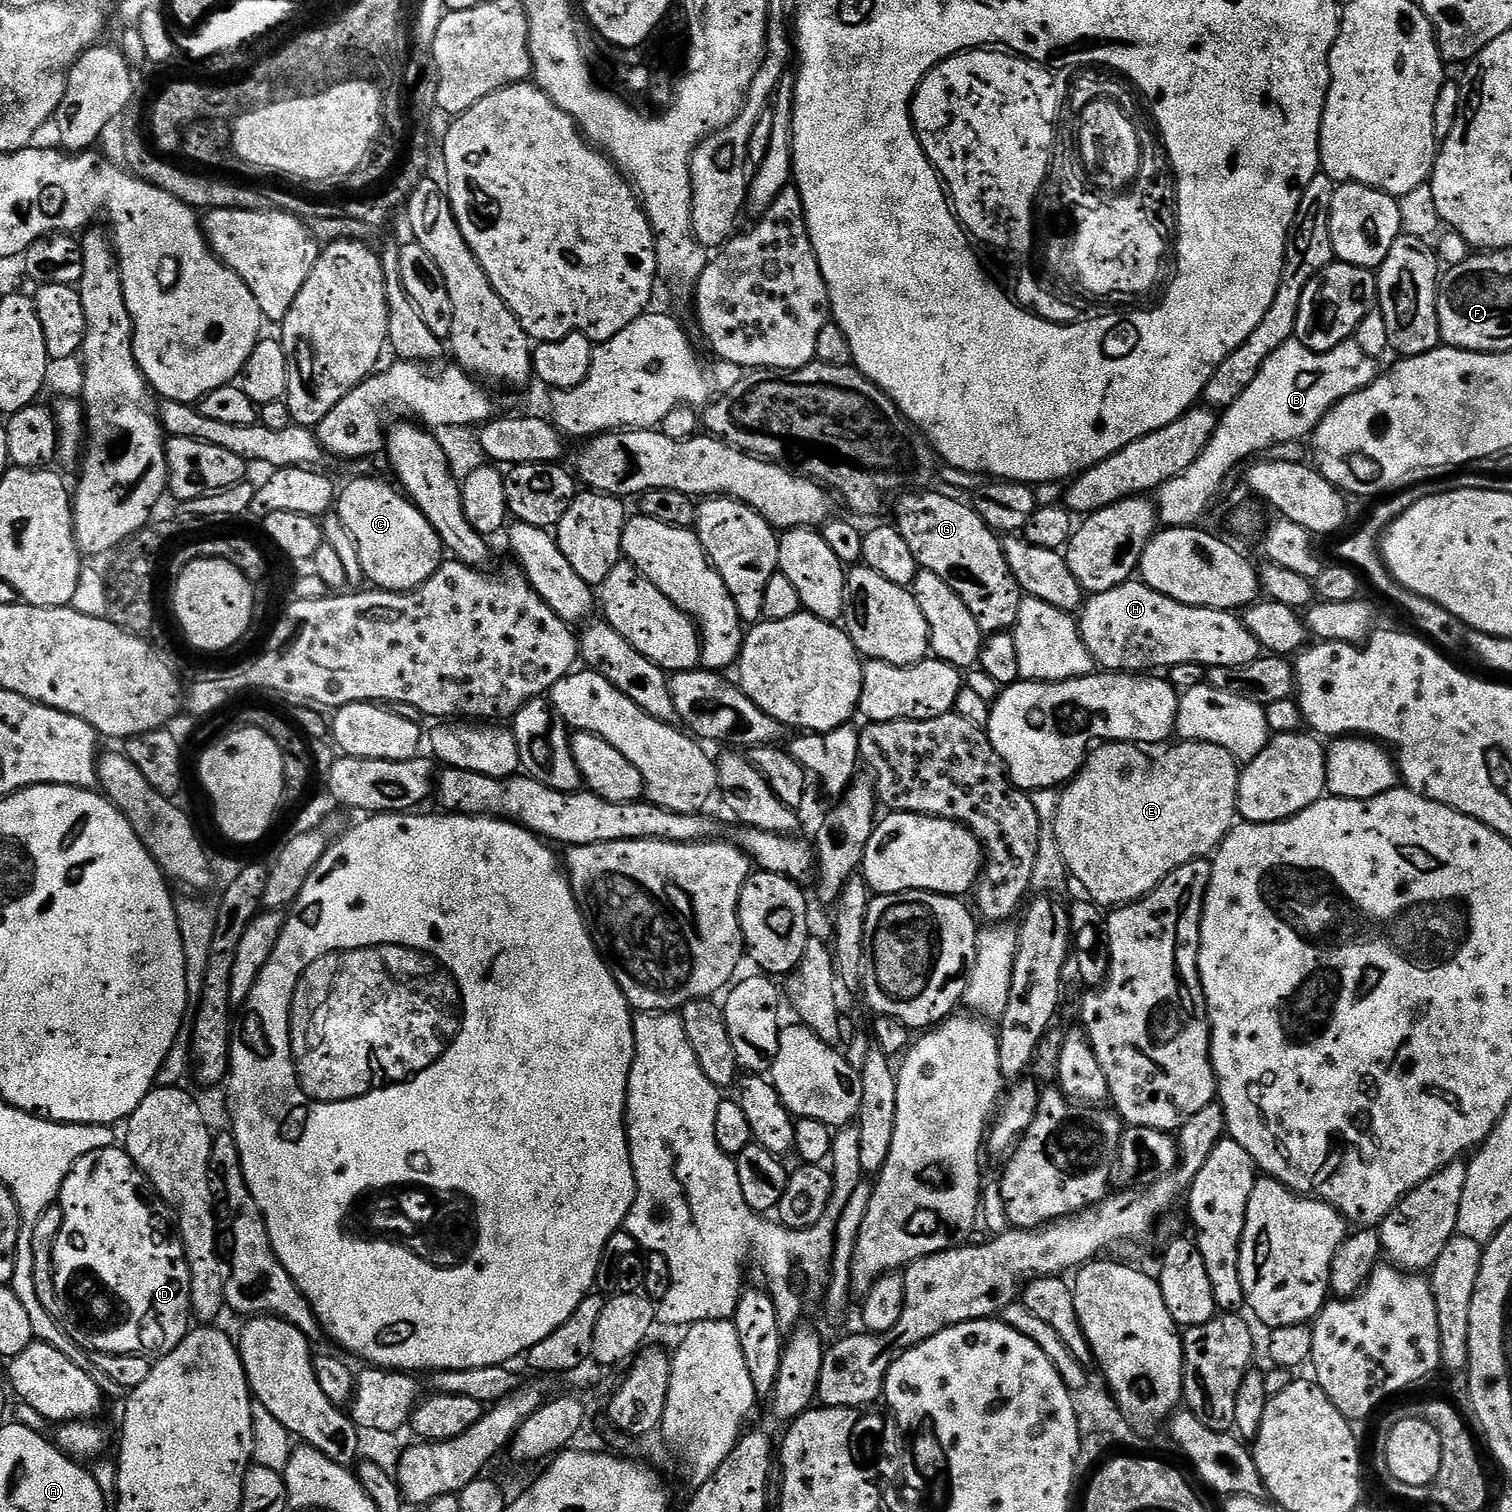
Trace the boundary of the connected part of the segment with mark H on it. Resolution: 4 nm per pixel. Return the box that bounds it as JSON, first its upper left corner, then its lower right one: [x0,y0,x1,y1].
[1078,578,1262,674]

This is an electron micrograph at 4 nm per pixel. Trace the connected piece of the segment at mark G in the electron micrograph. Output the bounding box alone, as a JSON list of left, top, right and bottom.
[894,490,1022,634]

